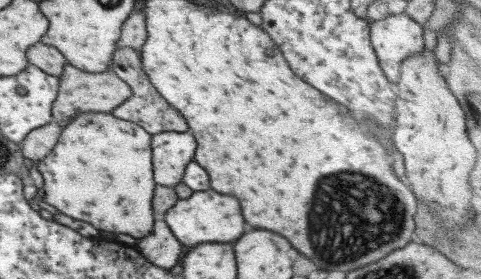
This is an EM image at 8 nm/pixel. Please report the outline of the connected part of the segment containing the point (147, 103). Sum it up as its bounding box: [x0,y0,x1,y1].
[109,47,187,135]

